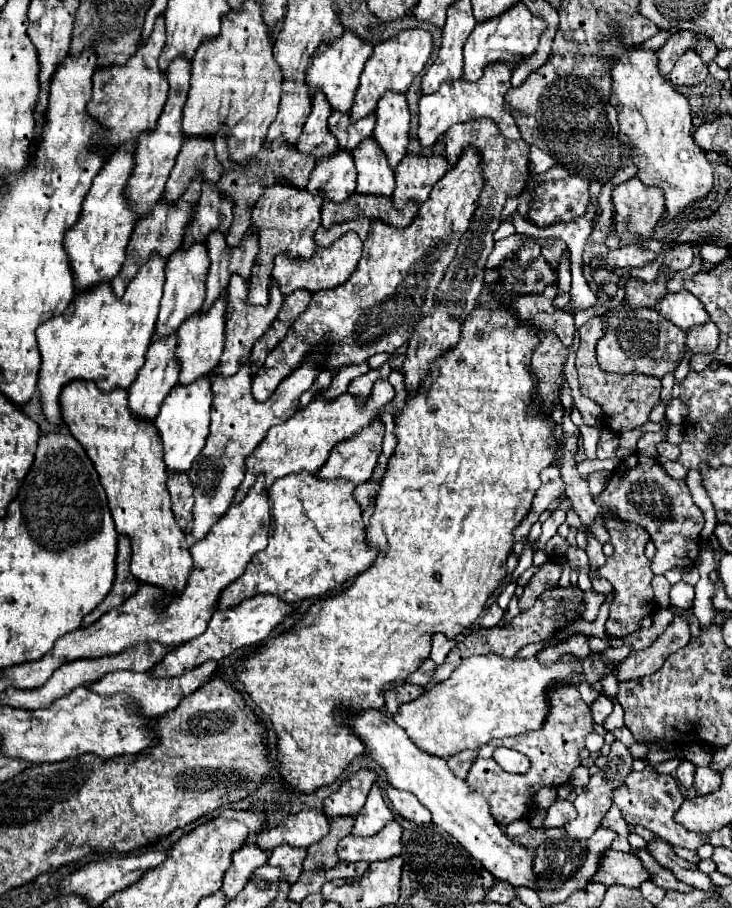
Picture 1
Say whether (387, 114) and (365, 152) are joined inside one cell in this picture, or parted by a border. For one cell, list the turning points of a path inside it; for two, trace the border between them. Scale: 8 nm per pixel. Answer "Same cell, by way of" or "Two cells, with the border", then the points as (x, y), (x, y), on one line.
Two cells, with the border (373, 136), (377, 144), (384, 150), (389, 166), (395, 170)

